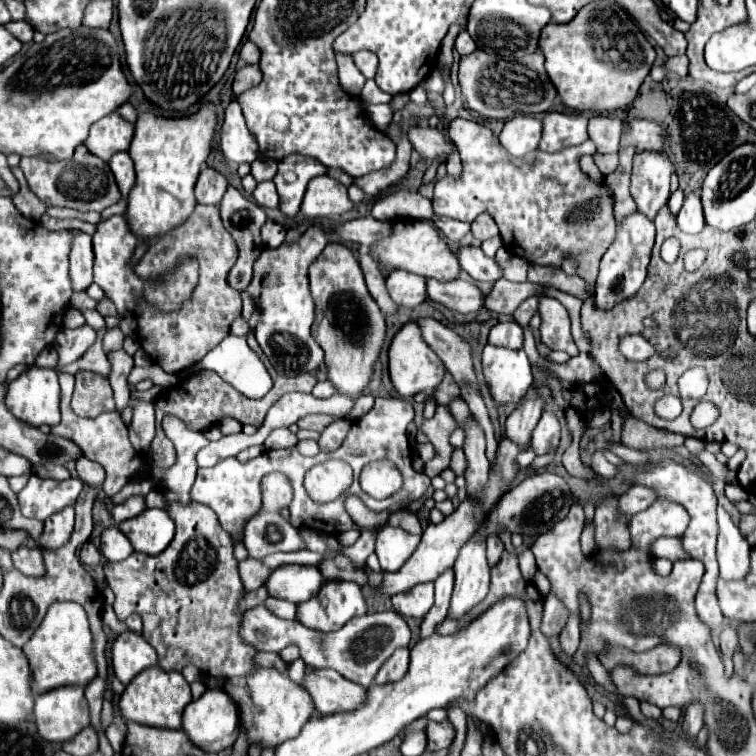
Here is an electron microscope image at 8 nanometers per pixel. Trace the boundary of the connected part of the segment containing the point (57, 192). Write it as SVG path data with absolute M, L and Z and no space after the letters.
M78 145L70 161L42 161L42 157L22 157L20 169L24 171L26 183L36 197L50 205L70 207L76 211L104 211L106 207L120 201L120 191L114 181L114 175L106 161L88 153L86 145Z

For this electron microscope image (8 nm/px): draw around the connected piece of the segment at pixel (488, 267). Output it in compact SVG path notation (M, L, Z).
M462 245L454 251L454 255L460 261L460 267L476 281L498 281L502 277L496 261L486 257L480 247Z

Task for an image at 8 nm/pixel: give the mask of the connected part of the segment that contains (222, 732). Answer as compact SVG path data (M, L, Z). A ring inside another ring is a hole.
M208 689L200 699L192 701L184 709L182 717L182 731L190 737L194 745L198 745L202 751L218 753L226 747L232 747L238 731L240 731L240 719L238 719L238 709L228 693L222 689Z

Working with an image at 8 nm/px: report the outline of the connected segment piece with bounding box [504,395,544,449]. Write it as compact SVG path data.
M528 395L526 399L522 399L514 413L510 413L506 419L504 437L510 437L510 441L518 441L518 445L526 445L528 449L532 431L542 415L542 407L544 405L540 395Z

